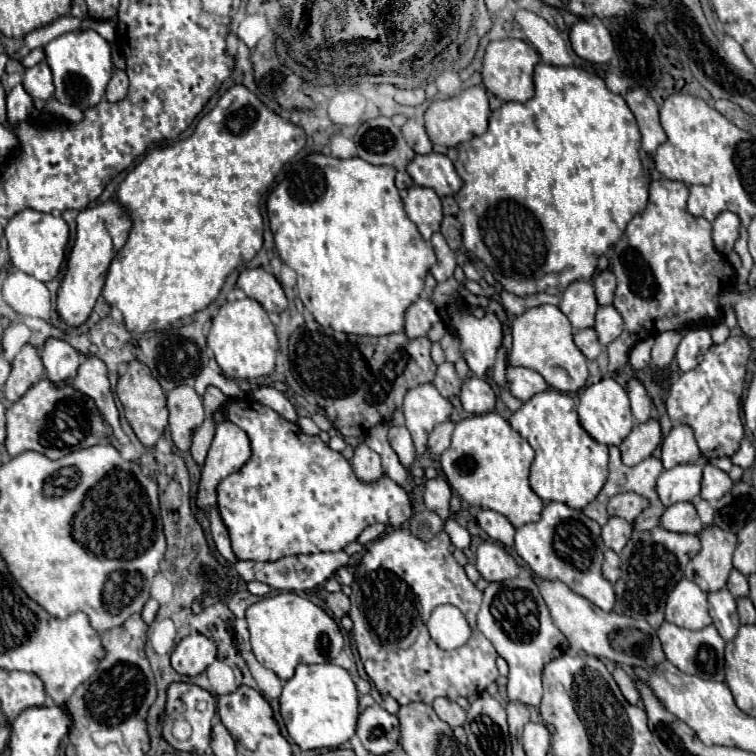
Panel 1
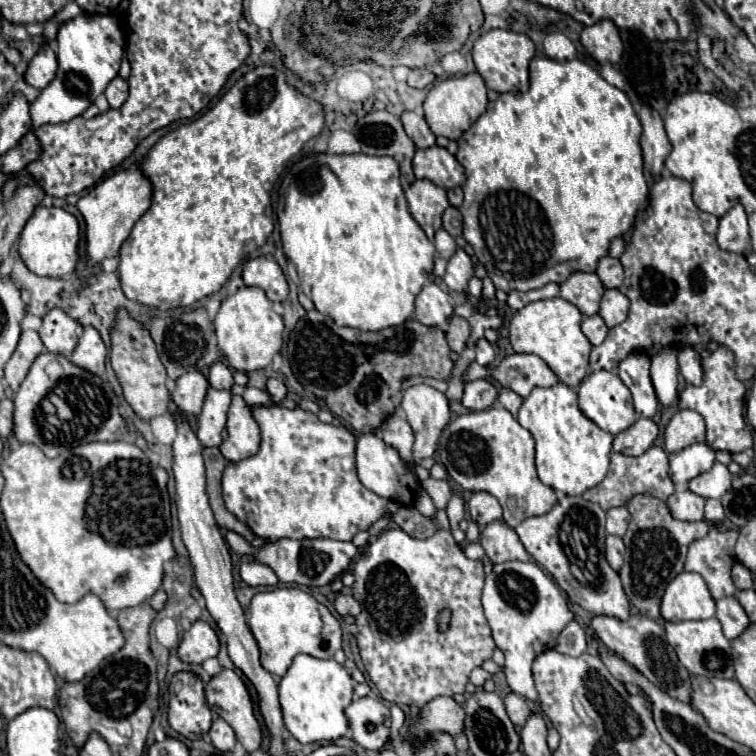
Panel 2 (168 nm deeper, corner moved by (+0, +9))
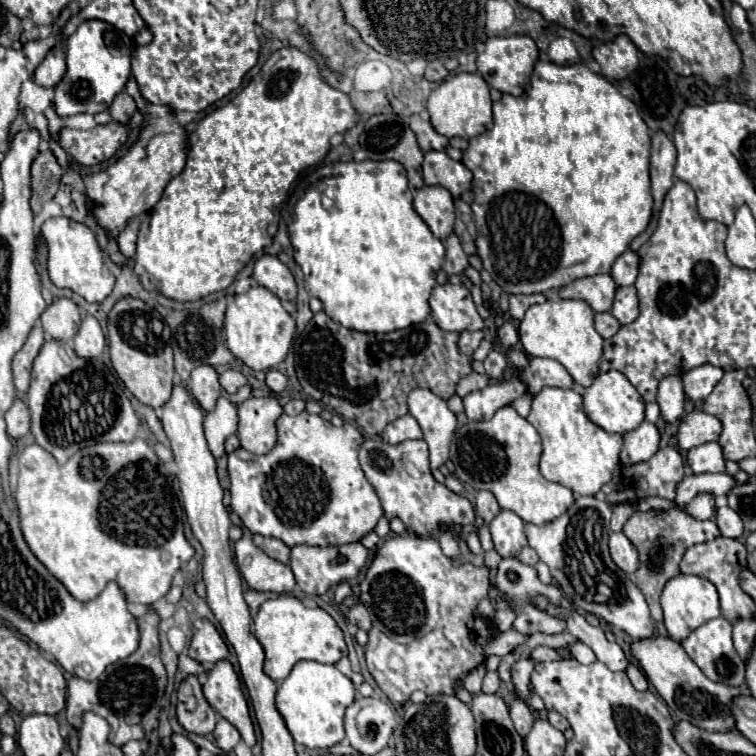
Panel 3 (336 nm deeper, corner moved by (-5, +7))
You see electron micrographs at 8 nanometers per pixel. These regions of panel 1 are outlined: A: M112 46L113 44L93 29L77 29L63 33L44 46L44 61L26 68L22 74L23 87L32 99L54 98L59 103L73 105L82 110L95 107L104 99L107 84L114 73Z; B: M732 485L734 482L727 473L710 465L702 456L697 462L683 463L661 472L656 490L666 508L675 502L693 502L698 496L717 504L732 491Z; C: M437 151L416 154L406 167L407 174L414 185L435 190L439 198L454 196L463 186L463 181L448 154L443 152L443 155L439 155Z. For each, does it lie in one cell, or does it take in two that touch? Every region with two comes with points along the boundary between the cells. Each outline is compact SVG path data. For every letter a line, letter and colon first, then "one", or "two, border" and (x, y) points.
A: two, border (45, 59), (51, 71), (54, 87), (53, 97)
B: two, border (708, 462), (702, 470), (699, 487), (700, 495)
C: one

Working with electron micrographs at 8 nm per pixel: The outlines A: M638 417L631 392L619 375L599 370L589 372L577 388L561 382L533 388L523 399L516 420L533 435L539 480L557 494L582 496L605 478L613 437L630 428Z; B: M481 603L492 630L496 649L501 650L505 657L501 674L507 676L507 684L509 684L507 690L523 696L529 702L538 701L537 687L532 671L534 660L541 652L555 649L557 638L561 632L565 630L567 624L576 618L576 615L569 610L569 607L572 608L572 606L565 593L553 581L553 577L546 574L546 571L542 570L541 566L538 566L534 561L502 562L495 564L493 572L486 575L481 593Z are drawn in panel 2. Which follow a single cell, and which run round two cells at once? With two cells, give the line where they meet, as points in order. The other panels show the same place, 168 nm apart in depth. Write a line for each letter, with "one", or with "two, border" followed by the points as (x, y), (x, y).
A: two, border (577, 388), (578, 407), (612, 437)
B: one

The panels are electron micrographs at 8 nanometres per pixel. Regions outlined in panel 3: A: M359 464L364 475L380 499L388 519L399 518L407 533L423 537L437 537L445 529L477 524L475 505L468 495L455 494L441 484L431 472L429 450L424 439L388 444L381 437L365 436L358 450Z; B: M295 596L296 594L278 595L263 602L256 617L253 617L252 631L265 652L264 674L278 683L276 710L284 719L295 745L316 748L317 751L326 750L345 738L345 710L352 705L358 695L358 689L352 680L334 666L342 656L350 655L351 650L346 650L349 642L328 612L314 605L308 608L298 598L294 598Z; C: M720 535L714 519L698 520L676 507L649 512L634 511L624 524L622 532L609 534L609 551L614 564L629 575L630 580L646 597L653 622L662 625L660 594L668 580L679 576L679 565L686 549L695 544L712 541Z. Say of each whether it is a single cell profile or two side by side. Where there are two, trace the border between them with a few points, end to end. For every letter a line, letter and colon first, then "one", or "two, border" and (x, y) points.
A: one
B: two, border (333, 665), (320, 661), (301, 659), (278, 684)
C: two, border (621, 532), (636, 548), (638, 554), (638, 565), (629, 575)

